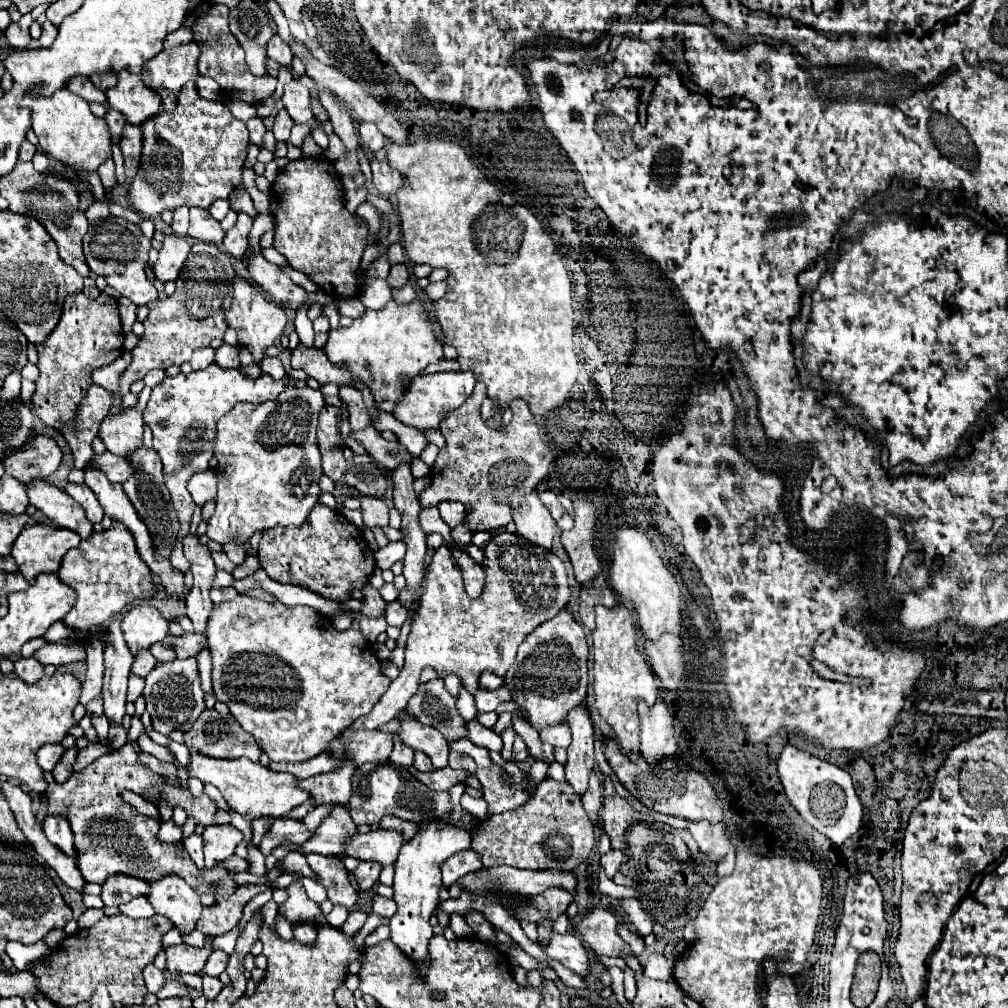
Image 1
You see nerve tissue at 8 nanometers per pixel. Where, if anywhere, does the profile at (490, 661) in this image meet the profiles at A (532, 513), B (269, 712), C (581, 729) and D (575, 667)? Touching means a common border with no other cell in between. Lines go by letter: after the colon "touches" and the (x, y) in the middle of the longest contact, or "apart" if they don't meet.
A: touches (531, 542)
B: touches (372, 707)
C: apart
D: touches (527, 634)

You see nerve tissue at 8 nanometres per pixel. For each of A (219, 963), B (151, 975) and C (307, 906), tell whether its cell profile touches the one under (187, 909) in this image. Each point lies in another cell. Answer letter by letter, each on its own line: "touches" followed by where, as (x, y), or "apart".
A: apart
B: apart
C: apart

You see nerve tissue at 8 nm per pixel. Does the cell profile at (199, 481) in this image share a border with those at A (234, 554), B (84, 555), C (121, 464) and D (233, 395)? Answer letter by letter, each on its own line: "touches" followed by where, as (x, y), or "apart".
A: apart
B: apart
C: apart
D: touches (189, 492)

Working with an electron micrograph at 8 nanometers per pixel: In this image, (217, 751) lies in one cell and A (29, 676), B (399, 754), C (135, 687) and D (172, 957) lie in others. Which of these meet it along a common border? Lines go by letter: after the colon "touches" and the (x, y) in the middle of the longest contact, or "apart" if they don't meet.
A: apart
B: apart
C: apart
D: apart

